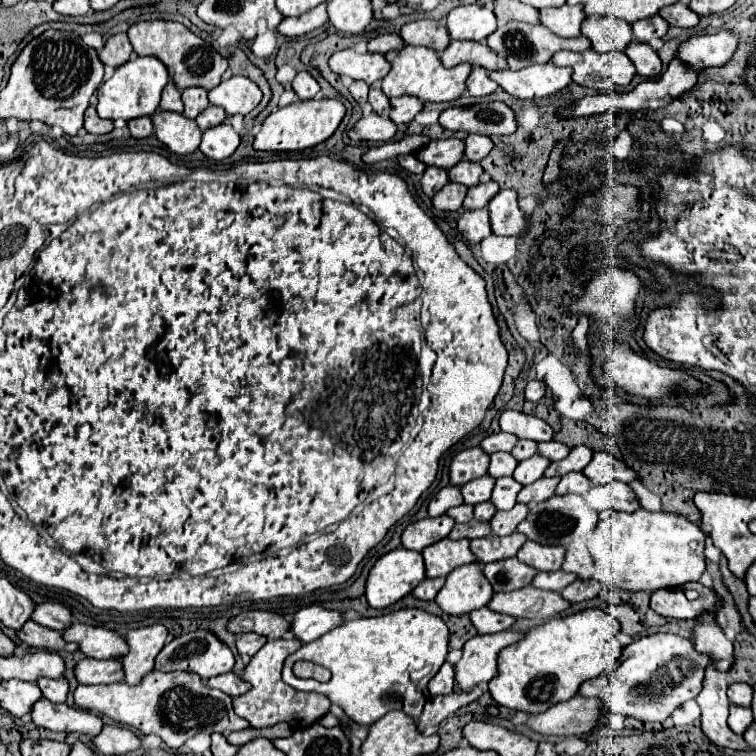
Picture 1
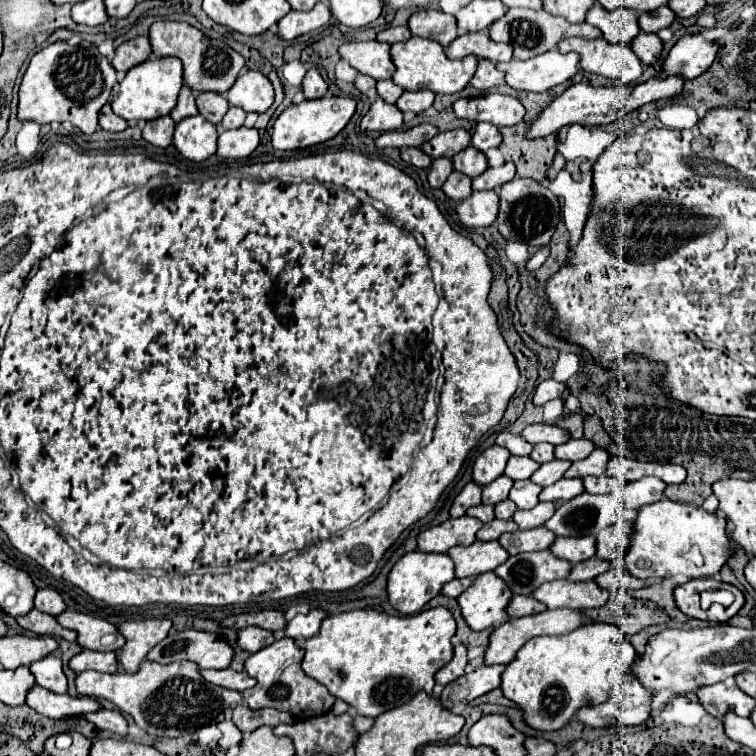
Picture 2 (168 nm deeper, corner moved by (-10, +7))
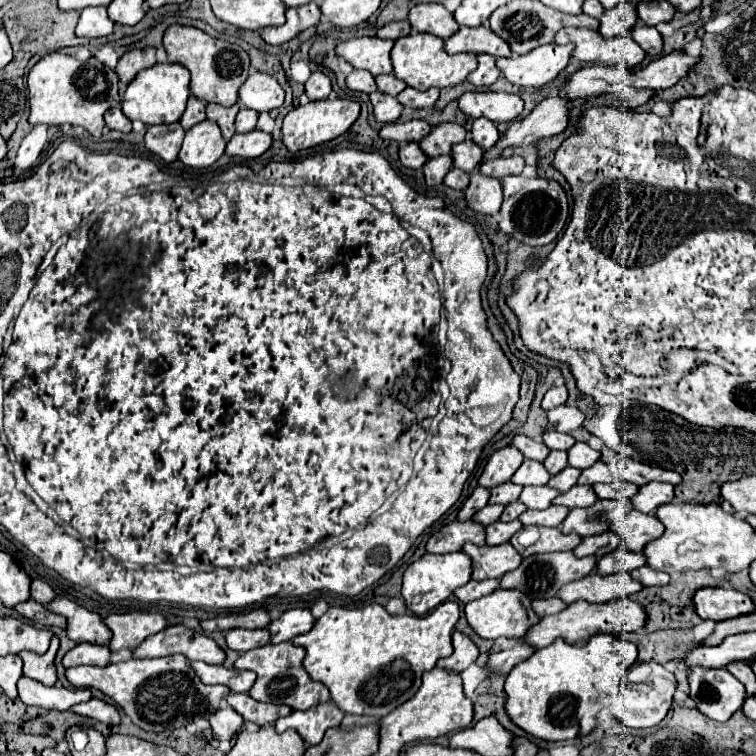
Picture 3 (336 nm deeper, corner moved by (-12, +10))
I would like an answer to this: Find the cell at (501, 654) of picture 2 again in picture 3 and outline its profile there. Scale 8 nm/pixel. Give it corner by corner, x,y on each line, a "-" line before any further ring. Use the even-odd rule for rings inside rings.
620,598
620,600
606,602
606,604
574,602
566,610
562,610
560,614
542,618
536,626
532,626
532,630
526,634
524,640
532,642
532,646
536,646
536,648
544,648
558,638
562,638
564,642
574,644
574,646
584,646
588,642
588,638
592,638
594,634
620,636
620,634
628,634
628,632
638,632
638,630
644,628
646,620
648,620
646,608
640,606
638,602
630,600
630,598

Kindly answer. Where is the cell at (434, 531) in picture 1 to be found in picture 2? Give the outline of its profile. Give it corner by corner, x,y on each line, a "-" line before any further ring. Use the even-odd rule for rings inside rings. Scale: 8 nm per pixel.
462,515
458,519
446,519
440,525
428,527
418,535
418,549
426,553
446,553
454,545
470,545
476,539
476,531
482,523
474,517

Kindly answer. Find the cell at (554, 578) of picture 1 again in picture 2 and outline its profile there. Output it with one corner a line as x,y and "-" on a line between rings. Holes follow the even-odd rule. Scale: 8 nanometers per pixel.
586,559
586,561
582,561
582,563
576,563
576,565
572,565
572,569
570,569
570,573
568,573
568,581
590,581
590,579
594,579
596,575
600,575
600,573
604,573
606,569
610,567
610,563
608,561
598,561
598,559

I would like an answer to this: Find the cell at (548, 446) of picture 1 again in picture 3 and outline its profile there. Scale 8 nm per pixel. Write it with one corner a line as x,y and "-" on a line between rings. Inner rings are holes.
576,442
576,446
572,446
572,450
568,450
568,462
574,468
590,468
592,464
596,464
600,460
600,452
592,450
586,442

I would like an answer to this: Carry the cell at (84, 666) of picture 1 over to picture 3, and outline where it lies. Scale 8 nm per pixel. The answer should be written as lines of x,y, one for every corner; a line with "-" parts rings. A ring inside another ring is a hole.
78,644
72,650
66,652
62,658
64,668
80,666
80,664
92,664
92,666
106,666
110,662
110,650
96,644

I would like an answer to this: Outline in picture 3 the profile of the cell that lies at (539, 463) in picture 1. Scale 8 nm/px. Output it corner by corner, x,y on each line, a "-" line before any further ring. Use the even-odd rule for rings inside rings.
568,466
568,468
566,468
566,470
562,470
560,474
552,476
548,484
550,484
552,488
560,490
560,492
566,492
566,490
570,490
570,488
576,484
576,480
578,480
580,472
582,472
582,470
578,470
578,468
570,468
570,466

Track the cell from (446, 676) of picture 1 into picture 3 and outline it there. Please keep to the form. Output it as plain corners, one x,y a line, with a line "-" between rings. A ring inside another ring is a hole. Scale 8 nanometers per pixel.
454,632
452,634
452,642
454,642
454,652
452,652
452,656
448,656
448,658
442,658
440,662
438,662
438,666
440,668
448,668
448,670
456,670
456,672
462,672
462,670
466,670
472,662
476,662
476,658
478,658
478,646
466,636
466,634
462,634
462,632

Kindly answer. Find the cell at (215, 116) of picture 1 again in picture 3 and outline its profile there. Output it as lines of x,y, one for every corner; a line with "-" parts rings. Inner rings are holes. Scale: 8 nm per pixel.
240,108
238,116
236,116
236,132
246,134
256,130
256,122
258,122
258,112
256,110
248,110
248,108

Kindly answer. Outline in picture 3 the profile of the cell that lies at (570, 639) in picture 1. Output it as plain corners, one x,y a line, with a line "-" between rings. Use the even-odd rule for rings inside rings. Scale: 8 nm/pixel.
596,634
588,640
586,646
572,646
564,644
564,640
556,640
554,644
536,650
532,658
520,662
520,666
514,666
512,672
506,678
506,712
512,718
516,726
520,726
524,732
546,740
546,742
558,742
558,740
574,740
576,736
586,736
598,726
598,712
606,706
610,706
612,698
620,692
620,688
628,682
628,668
636,662
638,650
632,642
626,642
612,634

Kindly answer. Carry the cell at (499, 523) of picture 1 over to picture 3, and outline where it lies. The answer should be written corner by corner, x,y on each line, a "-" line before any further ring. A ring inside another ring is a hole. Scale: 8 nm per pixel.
550,506
548,510
526,510
524,514
520,514
518,520
524,526
534,524
534,526
552,526
552,528
556,528
564,522
568,512
570,510
564,508
564,506

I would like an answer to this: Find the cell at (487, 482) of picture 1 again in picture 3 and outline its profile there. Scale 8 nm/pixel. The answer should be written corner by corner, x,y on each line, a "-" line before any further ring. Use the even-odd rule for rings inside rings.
512,482
500,484
490,490
490,504
504,504
506,506
510,502
516,502
520,498
520,492
522,492
522,486
516,486

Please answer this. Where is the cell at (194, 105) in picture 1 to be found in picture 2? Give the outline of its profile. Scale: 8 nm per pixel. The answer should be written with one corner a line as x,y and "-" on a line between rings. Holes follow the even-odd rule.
202,91
196,95
196,105
200,109
200,115
206,117
210,123
218,123
226,109
228,109
228,101
224,95
216,93
216,91

